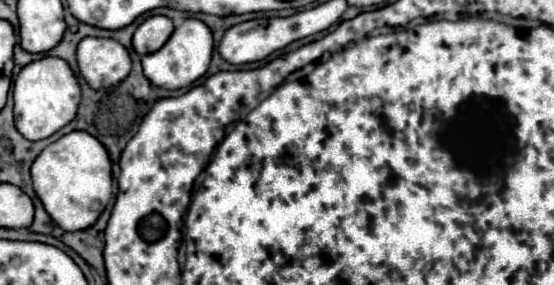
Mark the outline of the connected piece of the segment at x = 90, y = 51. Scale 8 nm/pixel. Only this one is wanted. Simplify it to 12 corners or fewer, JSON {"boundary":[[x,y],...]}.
{"boundary":[[84,38],[78,68],[92,88],[130,72],[128,50],[112,38]]}

